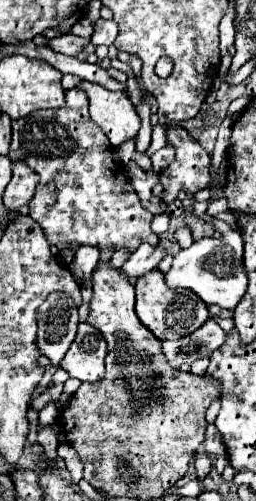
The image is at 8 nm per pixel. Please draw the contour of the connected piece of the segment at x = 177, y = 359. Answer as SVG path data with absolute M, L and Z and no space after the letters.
M209 319L203 327L199 327L193 335L177 339L177 341L163 341L161 351L171 363L173 369L179 369L183 363L193 363L199 355L211 355L221 343L225 341L225 331Z

